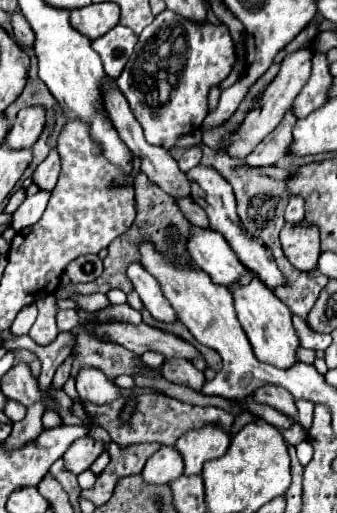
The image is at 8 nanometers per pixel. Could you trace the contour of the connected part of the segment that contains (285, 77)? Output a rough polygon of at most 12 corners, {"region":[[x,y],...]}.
{"region":[[310,46],[288,54],[228,146],[246,158],[290,110],[312,66]]}

